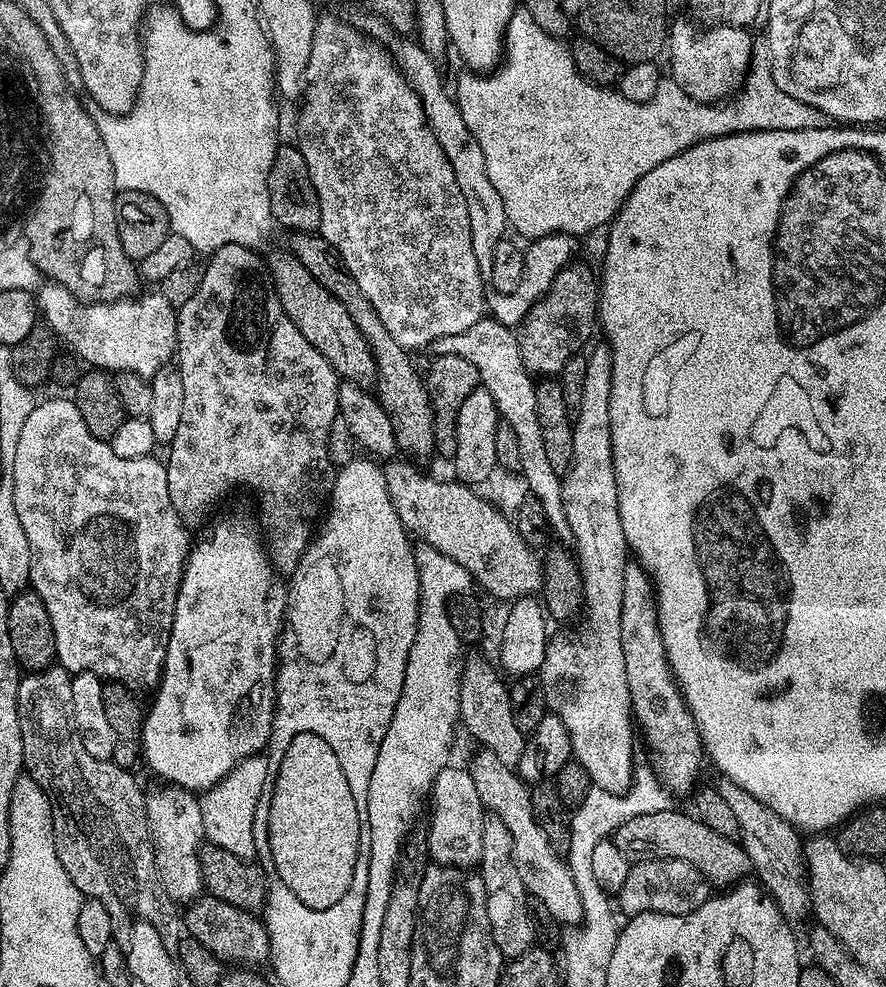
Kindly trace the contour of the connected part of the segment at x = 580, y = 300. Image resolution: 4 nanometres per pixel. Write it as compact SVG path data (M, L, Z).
M577 262L561 269L548 292L533 305L518 328L522 362L529 374L536 378L555 377L570 358L581 355L589 347L591 336L598 332L599 302L597 273L595 276L586 265Z

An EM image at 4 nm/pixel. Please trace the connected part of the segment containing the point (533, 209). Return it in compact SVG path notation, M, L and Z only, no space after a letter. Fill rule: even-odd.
M517 7L517 10L510 18L510 22L507 24L504 54L499 67L487 74L471 70L465 71L465 76L460 76L456 80L456 92L454 88L454 99L457 106L460 107L462 118L468 124L471 139L476 140L478 146L482 146L482 154L486 154L486 174L490 174L490 182L494 182L494 190L498 190L498 195L502 198L502 206L506 206L508 228L511 231L516 231L517 234L515 233L515 235L517 237L525 236L528 242L536 241L544 235L562 234L582 238L587 232L594 231L595 228L602 227L601 229L603 229L605 226L611 225L617 212L620 211L620 208L626 202L626 198L632 193L634 186L644 174L650 174L650 170L654 170L654 166L662 166L662 162L666 162L690 146L701 144L703 140L722 138L735 132L810 130L811 128L825 127L826 124L826 118L817 108L806 106L806 102L798 102L796 98L790 98L790 94L778 90L778 86L772 77L772 66L768 58L768 45L764 42L757 43L752 49L752 66L748 75L744 77L743 84L740 85L740 91L735 93L734 98L721 100L714 104L703 104L694 98L690 98L690 94L686 94L686 90L682 90L682 86L678 86L678 82L674 82L671 78L661 79L656 96L652 100L638 103L627 99L619 90L588 83L580 75L580 71L576 69L576 63L572 57L569 45L567 43L564 45L563 43L565 43L563 39L553 39L552 36L545 32L533 20L530 12L525 7Z

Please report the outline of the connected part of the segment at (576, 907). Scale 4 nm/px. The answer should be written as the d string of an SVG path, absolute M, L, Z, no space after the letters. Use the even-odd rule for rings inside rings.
M480 750L480 753L473 758L472 764L470 763L470 771L474 778L474 786L478 786L478 798L483 802L485 809L487 809L491 815L497 816L502 822L502 826L506 826L506 830L510 832L510 838L512 839L512 861L518 866L518 874L522 877L522 886L528 892L529 897L531 897L533 901L540 900L541 906L544 907L558 923L575 925L581 917L580 911L582 910L582 898L578 894L578 886L574 886L574 878L572 877L572 871L568 869L567 859L565 859L563 855L556 856L557 849L554 847L551 839L546 835L546 833L544 833L542 826L536 823L536 815L532 809L532 793L529 785L525 783L525 781L521 780L519 775L516 775L509 765L504 764L497 756L487 750Z

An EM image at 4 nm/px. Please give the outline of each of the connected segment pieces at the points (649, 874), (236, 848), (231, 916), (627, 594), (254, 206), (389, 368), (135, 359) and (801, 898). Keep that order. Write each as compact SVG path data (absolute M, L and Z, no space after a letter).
M663 858L636 860L629 867L620 887L618 908L623 915L625 912L625 917L628 918L647 912L685 916L698 910L698 906L705 904L713 892L714 889L708 879L689 860L665 860Z
M267 755L250 756L241 764L236 764L234 770L230 770L213 788L207 789L199 797L207 843L217 844L219 848L228 850L240 860L251 861L256 856L254 814L264 793L267 777Z
M201 894L183 909L182 924L189 937L197 939L225 965L260 966L256 964L269 963L268 930L259 915L245 908L235 908L217 896Z
M630 562L624 570L620 633L632 715L639 731L640 728L644 731L645 738L656 751L654 771L673 797L679 798L688 791L689 795L701 783L700 759L703 761L706 753L700 743L700 731L694 722L694 714L680 693L680 685L672 673L666 646L662 642L660 623L656 617L656 589L652 587L647 572L636 562Z
M175 7L154 8L147 13L146 23L142 28L144 77L140 83L140 92L136 96L136 104L130 114L117 115L100 129L100 137L104 139L104 145L110 154L110 162L114 166L117 189L125 192L144 192L147 196L155 198L168 212L169 229L175 235L186 238L186 242L190 242L190 246L197 253L211 254L227 244L259 249L259 244L266 243L272 236L272 228L274 229L268 179L278 147L276 131L280 128L280 116L277 113L277 101L268 104L268 51L272 49L272 41L269 40L267 32L256 32L256 24L260 20L252 20L252 12L228 12L228 16L218 16L211 30L191 31L182 26Z
M293 232L287 237L287 251L314 274L314 278L342 306L346 306L346 311L350 313L350 318L354 318L354 326L362 330L362 334L368 339L368 345L372 351L372 357L376 363L376 374L374 377L374 395L380 401L382 410L390 418L390 426L394 428L394 438L397 449L413 452L416 456L432 456L436 446L435 436L435 414L433 412L432 400L428 395L428 387L422 379L421 373L416 373L416 368L412 365L409 353L394 338L390 338L390 330L382 326L382 318L370 306L366 294L358 290L358 282L348 272L348 267L342 262L340 255L326 242L326 238L316 232Z
M55 281L43 283L37 291L37 307L56 338L95 369L115 374L133 372L151 378L176 355L177 309L159 291L148 290L141 300L124 297L110 303L80 301Z
M726 779L719 781L718 787L722 799L732 807L733 813L738 817L740 827L739 843L750 858L755 875L762 885L765 893L771 896L780 913L790 922L797 922L810 912L810 895L808 891L808 877L804 863L804 844L801 835L791 824L787 824L774 810L770 810L758 798L746 794L742 786Z

